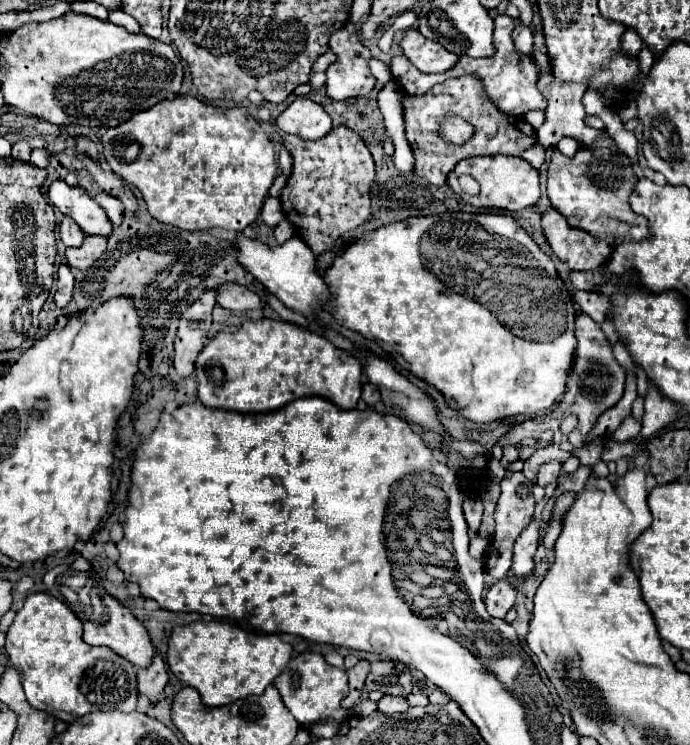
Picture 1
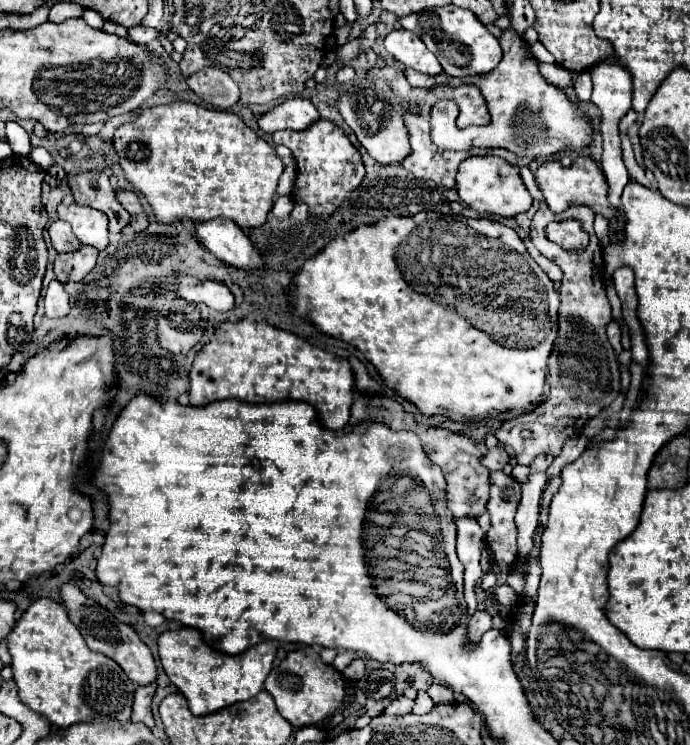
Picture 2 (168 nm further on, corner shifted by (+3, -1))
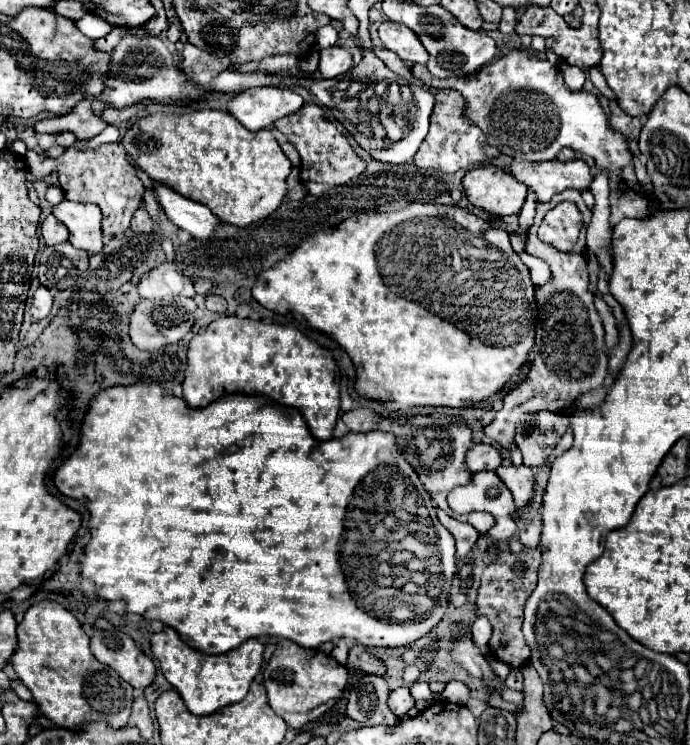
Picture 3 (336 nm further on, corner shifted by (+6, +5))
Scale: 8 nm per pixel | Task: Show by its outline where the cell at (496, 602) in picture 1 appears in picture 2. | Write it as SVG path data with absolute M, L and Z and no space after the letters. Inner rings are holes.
M476 610L470 616L470 624L468 624L468 636L470 640L476 644L480 640L480 636L492 628L492 614L488 610Z

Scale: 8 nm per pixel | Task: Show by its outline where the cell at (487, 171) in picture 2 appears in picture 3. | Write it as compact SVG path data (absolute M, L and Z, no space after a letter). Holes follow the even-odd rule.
M479 166L469 170L461 184L469 204L483 208L491 216L517 214L527 196L527 186L495 166Z

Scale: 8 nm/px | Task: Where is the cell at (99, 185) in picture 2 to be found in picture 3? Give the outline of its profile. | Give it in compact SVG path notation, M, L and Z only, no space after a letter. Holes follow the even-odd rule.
M119 142L101 144L89 150L79 150L75 144L71 144L55 160L55 170L59 174L59 186L65 192L67 200L91 202L101 208L103 234L123 234L129 228L129 222L143 200L145 188Z

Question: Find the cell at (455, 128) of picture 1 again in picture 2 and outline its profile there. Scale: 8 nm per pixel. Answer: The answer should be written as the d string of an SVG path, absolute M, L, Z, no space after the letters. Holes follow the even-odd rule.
M512 28L502 30L500 46L504 50L502 62L486 72L484 76L466 76L466 80L446 76L444 72L438 76L428 76L416 70L404 70L404 76L410 86L414 88L432 88L436 84L450 84L458 86L462 82L476 84L485 100L488 100L488 110L492 116L490 126L468 126L468 128L456 128L458 118L458 106L454 102L442 100L432 108L430 114L430 138L438 148L450 148L450 150L470 150L470 148L508 148L510 152L518 156L532 156L532 158L544 158L560 150L578 150L584 148L592 138L592 128L586 120L586 116L570 102L570 98L550 86L542 74L538 72L538 62L526 54L524 40L512 32Z

